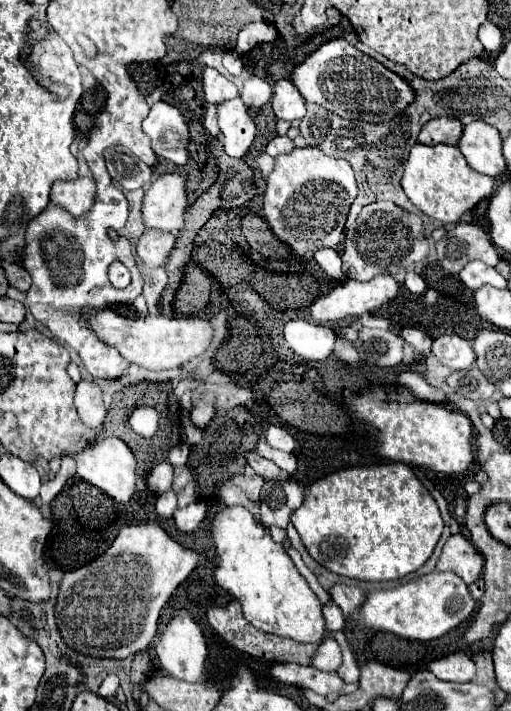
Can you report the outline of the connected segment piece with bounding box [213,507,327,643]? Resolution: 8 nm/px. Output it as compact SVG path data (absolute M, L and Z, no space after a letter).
M225 507L213 521L213 543L219 561L215 579L237 597L245 619L253 627L299 643L321 643L327 629L317 595L297 571L285 549L271 539L253 513L245 507Z

